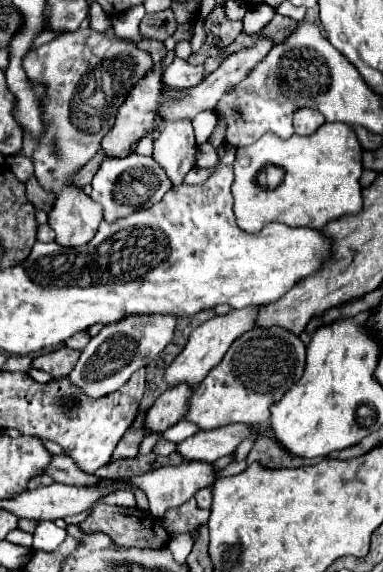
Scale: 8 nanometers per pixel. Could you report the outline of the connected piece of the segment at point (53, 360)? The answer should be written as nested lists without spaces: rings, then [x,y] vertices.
[[[64,345],[52,353],[36,357],[32,361],[32,367],[42,369],[42,371],[50,373],[52,377],[64,377],[74,369],[78,359],[80,359],[80,351],[70,351],[70,347]]]

